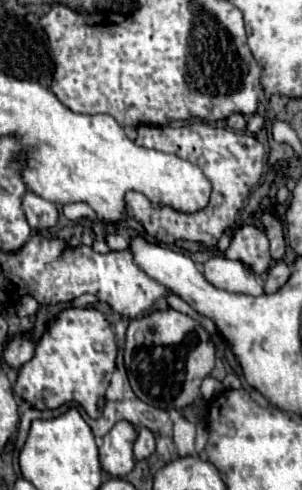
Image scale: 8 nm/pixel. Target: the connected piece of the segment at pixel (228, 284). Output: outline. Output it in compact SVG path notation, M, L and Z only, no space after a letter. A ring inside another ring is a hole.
M224 255L212 257L204 263L204 277L218 289L230 293L246 293L246 295L262 295L264 287L258 277L240 261L230 261Z

